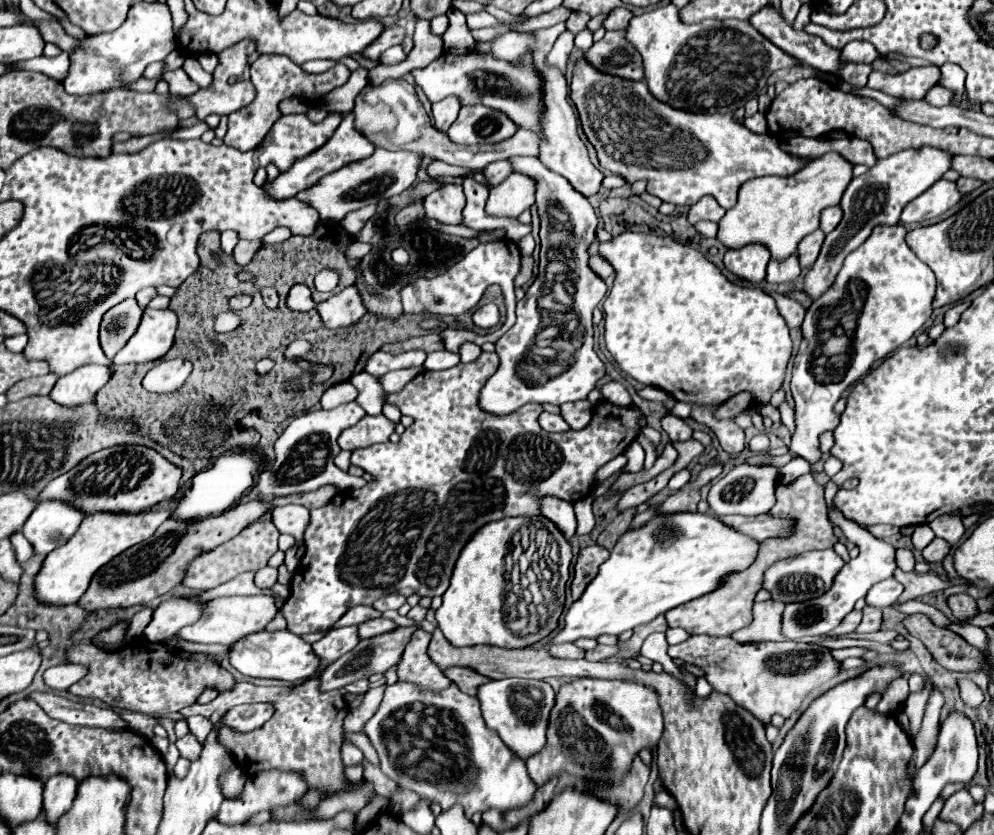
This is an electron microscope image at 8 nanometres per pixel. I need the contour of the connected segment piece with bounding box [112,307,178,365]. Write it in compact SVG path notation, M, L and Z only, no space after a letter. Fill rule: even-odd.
M146 307L136 333L116 353L116 359L112 363L114 365L148 363L160 359L174 343L176 325L178 325L178 317L174 311L170 309L158 311Z

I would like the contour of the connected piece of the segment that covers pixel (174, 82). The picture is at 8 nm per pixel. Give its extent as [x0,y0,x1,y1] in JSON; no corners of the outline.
[164,69,200,95]

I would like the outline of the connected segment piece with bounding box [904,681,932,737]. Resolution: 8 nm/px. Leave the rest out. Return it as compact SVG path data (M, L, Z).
M926 681L926 687L922 693L912 693L908 699L906 699L906 709L904 713L908 715L910 719L910 735L918 735L920 731L920 723L922 723L922 715L924 715L924 707L926 707L926 701L930 697L930 691L932 691L932 685L930 681Z

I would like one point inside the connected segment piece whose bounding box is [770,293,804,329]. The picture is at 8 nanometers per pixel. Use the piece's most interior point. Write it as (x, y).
(793, 313)

